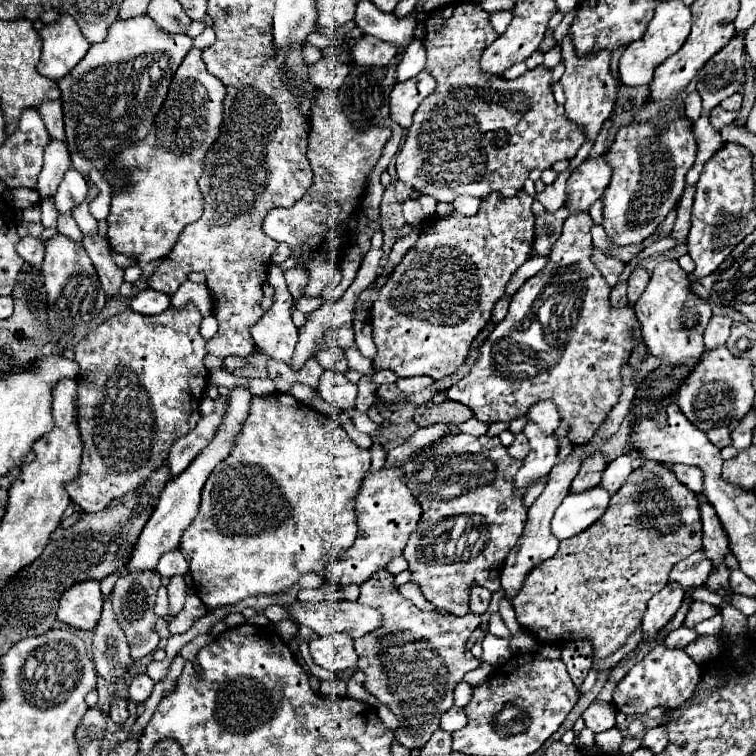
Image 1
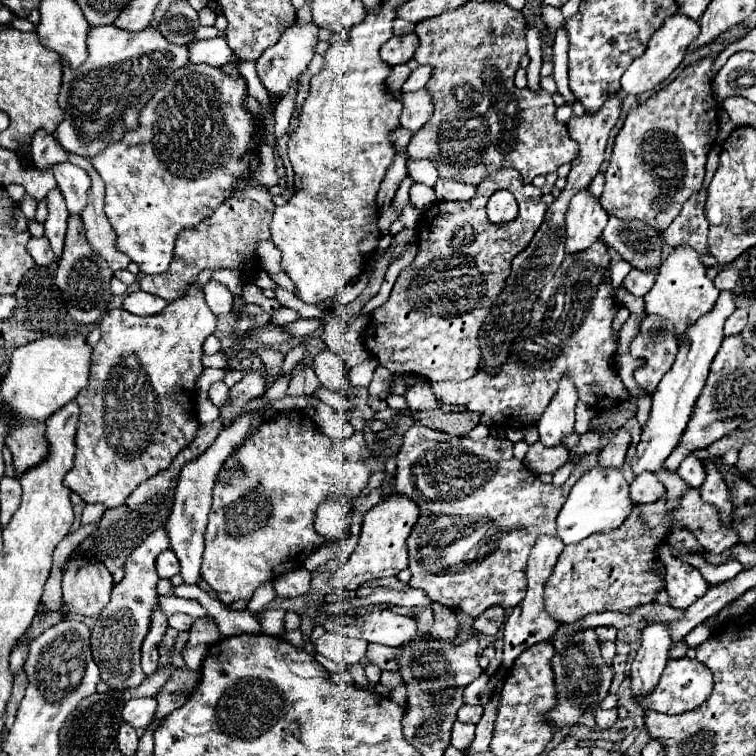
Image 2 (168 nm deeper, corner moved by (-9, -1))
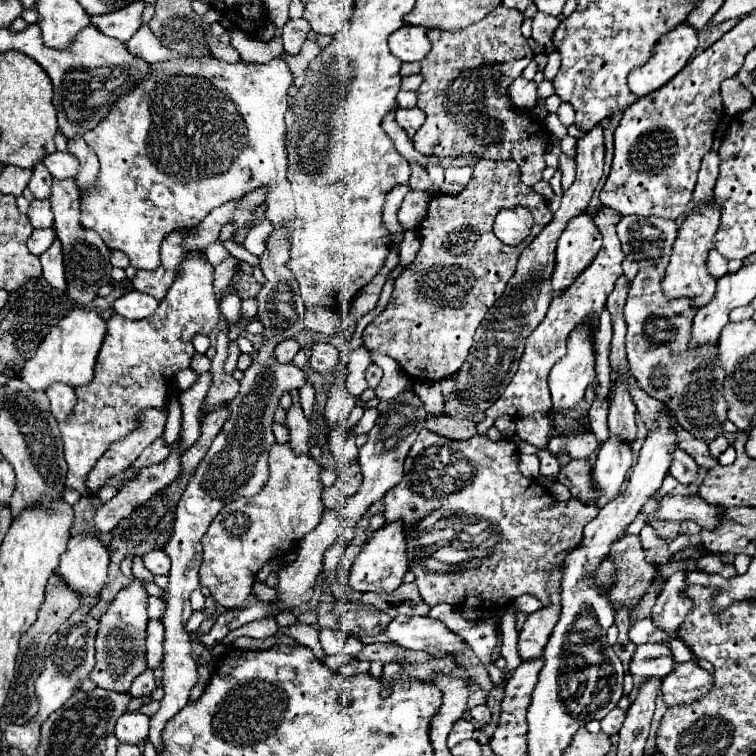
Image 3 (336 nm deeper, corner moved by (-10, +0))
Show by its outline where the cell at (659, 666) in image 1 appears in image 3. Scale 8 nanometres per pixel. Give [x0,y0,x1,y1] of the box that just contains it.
[662,661,714,707]

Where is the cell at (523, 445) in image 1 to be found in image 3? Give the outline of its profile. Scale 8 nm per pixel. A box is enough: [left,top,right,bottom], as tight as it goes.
[558,459,590,501]

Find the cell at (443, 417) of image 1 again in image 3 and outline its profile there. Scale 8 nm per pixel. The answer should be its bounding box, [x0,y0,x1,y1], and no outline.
[424,415,478,439]

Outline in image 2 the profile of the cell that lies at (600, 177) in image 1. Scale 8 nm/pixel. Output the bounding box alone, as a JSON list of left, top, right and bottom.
[565,190,609,254]

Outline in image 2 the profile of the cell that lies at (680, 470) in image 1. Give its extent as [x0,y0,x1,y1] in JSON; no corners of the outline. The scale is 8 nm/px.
[677,456,705,488]

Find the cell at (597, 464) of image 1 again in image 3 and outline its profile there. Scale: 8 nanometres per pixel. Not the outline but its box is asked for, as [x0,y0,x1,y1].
[608,379,636,445]

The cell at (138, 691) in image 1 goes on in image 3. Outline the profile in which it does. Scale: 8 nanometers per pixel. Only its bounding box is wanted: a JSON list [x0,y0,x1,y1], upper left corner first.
[116,711,150,743]

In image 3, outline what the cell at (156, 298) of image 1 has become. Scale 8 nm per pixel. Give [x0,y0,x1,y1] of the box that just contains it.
[114,291,158,319]

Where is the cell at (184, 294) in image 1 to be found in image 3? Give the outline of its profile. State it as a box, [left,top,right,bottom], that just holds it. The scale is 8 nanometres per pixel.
[205,239,230,267]

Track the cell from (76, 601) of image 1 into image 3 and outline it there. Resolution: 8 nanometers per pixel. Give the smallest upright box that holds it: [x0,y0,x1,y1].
[60,533,110,597]

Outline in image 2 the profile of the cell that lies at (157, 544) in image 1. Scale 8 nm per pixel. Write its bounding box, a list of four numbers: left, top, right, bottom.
[91,528,169,690]

